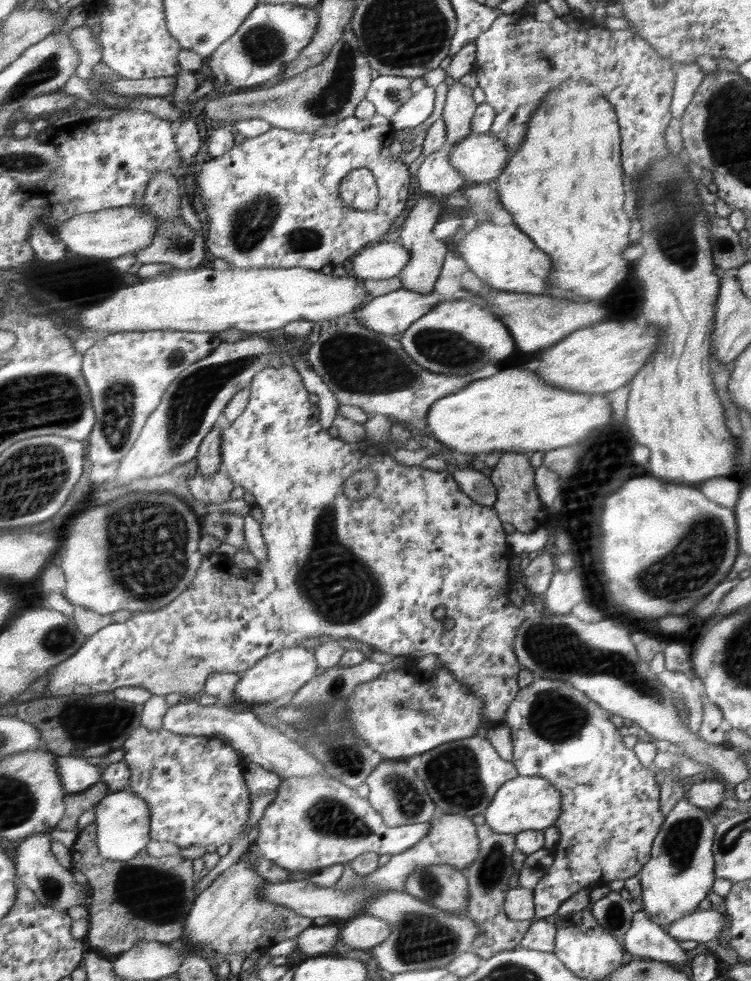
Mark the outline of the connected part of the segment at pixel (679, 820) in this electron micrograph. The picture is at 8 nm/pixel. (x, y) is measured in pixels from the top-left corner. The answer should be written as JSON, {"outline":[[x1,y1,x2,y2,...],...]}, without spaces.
{"outline":[[684,798,672,807,656,836,651,858,637,876,643,886,642,910,653,922,664,928,664,925,680,921,682,917,696,912,698,902,703,903,708,896,714,882,712,838,714,824,710,822,706,810]]}

